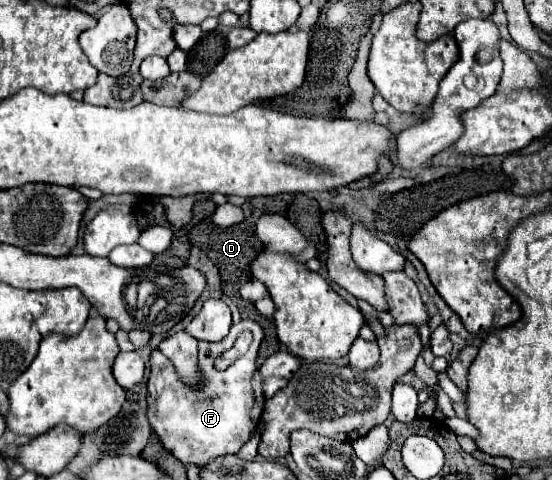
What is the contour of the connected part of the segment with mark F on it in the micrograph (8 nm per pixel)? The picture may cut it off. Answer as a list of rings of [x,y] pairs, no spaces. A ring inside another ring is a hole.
[[[241,320],[231,326],[231,332],[221,342],[199,342],[199,362],[197,374],[201,382],[197,386],[185,384],[173,362],[163,356],[159,350],[151,352],[151,376],[147,384],[147,402],[149,402],[149,424],[159,436],[159,442],[183,464],[203,464],[221,454],[237,454],[241,446],[257,430],[259,418],[263,414],[265,396],[263,396],[263,376],[257,366],[257,352],[263,340],[263,330],[255,320]],[[251,330],[253,342],[245,356],[233,362],[227,370],[219,372],[213,368],[213,360],[229,350],[239,336],[239,332]]]

